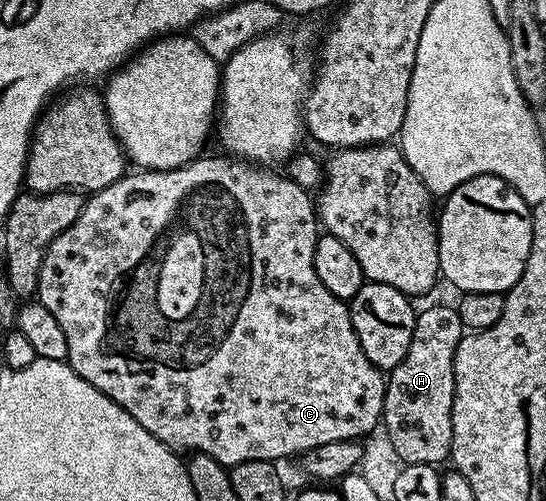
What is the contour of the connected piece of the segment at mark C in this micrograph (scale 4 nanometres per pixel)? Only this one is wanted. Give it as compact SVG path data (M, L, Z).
M221 155L222 157L206 156L199 156L198 160L189 161L187 165L181 165L179 169L151 169L149 171L127 172L125 177L120 178L119 181L112 183L108 187L104 187L99 193L89 194L85 198L76 223L72 223L72 227L60 231L60 235L56 235L56 239L52 239L52 243L46 248L46 254L44 255L36 300L44 307L48 307L48 311L52 311L53 317L56 318L56 323L60 323L60 331L64 331L64 340L68 343L66 361L70 368L74 370L74 373L80 375L80 379L92 383L92 387L96 387L96 391L100 391L108 399L115 401L124 411L128 411L128 415L132 415L132 419L136 419L136 423L140 423L140 427L144 427L144 431L148 431L153 437L163 441L172 451L190 449L191 454L212 455L212 459L216 459L221 465L227 467L248 463L249 461L282 463L285 457L290 457L293 453L301 455L308 452L309 449L320 447L324 443L362 439L365 433L372 432L376 427L379 428L384 399L386 398L387 378L384 376L383 370L374 366L368 359L368 355L364 355L364 347L360 347L360 339L356 339L356 331L352 327L349 304L339 299L336 295L332 295L332 291L328 291L328 287L324 287L324 283L320 283L320 279L316 275L314 244L320 236L320 218L315 198L311 196L307 189L300 187L289 177L275 171L273 168L259 167L257 164L247 163L230 155Z

